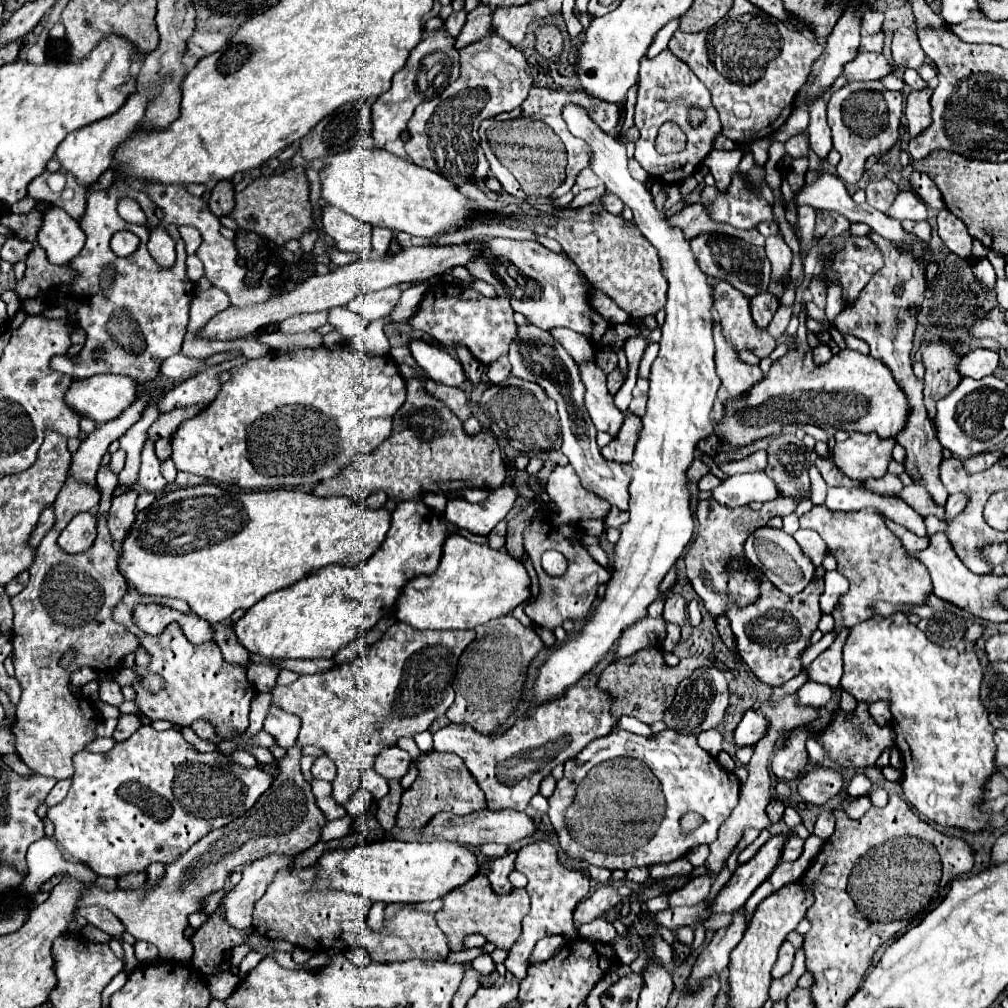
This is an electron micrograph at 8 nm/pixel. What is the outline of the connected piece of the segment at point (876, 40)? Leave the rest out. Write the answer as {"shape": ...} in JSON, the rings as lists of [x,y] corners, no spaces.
{"shape":[[[883,33],[875,37],[861,37],[861,47],[859,51],[869,51],[869,53],[879,53],[883,49]]]}

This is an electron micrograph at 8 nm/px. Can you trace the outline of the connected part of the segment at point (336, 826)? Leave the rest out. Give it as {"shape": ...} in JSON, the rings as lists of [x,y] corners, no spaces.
{"shape":[[[345,815],[343,819],[335,819],[335,821],[327,821],[325,827],[321,829],[321,839],[319,841],[333,841],[333,839],[341,839],[347,835],[349,825],[351,825],[353,817]]]}

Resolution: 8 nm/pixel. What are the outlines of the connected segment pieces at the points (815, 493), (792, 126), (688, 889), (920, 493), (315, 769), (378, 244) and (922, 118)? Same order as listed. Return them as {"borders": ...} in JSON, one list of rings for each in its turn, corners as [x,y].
{"borders":[[[[811,465],[811,469],[809,469],[809,477],[811,477],[811,501],[815,505],[821,505],[825,501],[827,485],[825,485],[821,473],[815,469],[815,465]]],[[[795,107],[793,113],[791,113],[791,117],[789,117],[789,121],[785,123],[785,129],[777,131],[775,137],[777,137],[779,141],[785,141],[785,139],[789,139],[791,135],[799,133],[801,129],[805,129],[807,125],[809,125],[809,113],[807,113],[807,109],[805,109],[805,107]]],[[[710,872],[709,875],[699,875],[695,879],[691,879],[685,887],[675,889],[667,895],[669,899],[669,907],[677,907],[677,905],[697,905],[701,901],[707,899],[715,879],[718,874]]],[[[913,483],[909,487],[903,487],[903,491],[897,495],[901,497],[909,507],[913,507],[919,515],[935,515],[939,519],[945,519],[945,507],[937,505],[935,501],[931,501],[927,489],[919,483]]],[[[319,755],[315,757],[315,763],[311,767],[311,773],[315,779],[325,779],[325,781],[333,781],[337,771],[335,771],[335,763],[327,757],[327,755]]],[[[373,227],[373,251],[385,255],[393,239],[393,231],[387,227]]],[[[925,87],[923,91],[911,91],[907,95],[907,107],[905,107],[905,117],[907,117],[907,131],[911,137],[919,135],[927,125],[931,125],[931,99],[933,89]]]]}

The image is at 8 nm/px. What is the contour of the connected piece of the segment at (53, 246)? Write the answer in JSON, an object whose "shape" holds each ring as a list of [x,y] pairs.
{"shape":[[[49,207],[43,211],[43,225],[37,233],[37,243],[45,249],[51,263],[67,265],[83,249],[85,233],[67,211],[61,207]]]}

